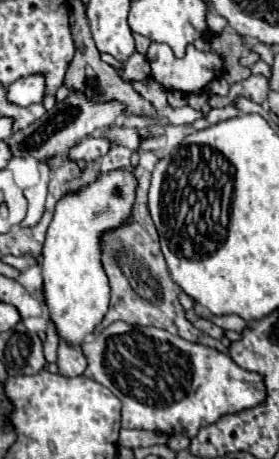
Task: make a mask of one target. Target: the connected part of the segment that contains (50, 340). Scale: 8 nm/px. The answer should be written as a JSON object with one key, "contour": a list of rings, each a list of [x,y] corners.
{"contour":[[[49,321],[47,323],[47,337],[43,341],[43,353],[45,353],[47,363],[55,363],[57,361],[57,345],[59,345],[59,337],[57,337],[57,331],[55,331],[53,323]]]}

